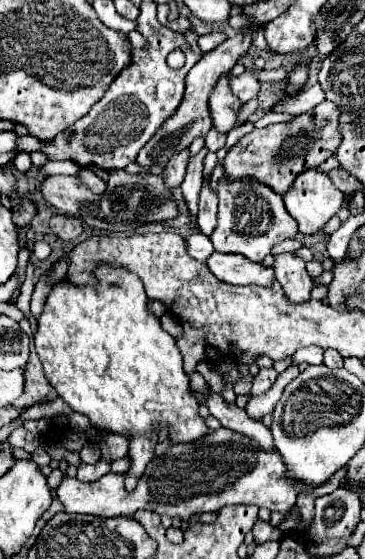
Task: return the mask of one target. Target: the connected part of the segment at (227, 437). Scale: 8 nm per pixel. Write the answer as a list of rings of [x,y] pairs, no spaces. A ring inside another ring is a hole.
[[[219,428],[197,442],[175,444],[163,456],[153,458],[135,490],[127,492],[123,474],[109,472],[97,482],[79,482],[65,476],[55,490],[63,504],[63,512],[81,512],[93,516],[133,516],[137,510],[153,510],[157,514],[189,518],[195,512],[215,512],[231,504],[253,504],[271,512],[289,512],[297,502],[297,484],[287,480],[287,468],[277,452],[263,452],[243,434]]]

